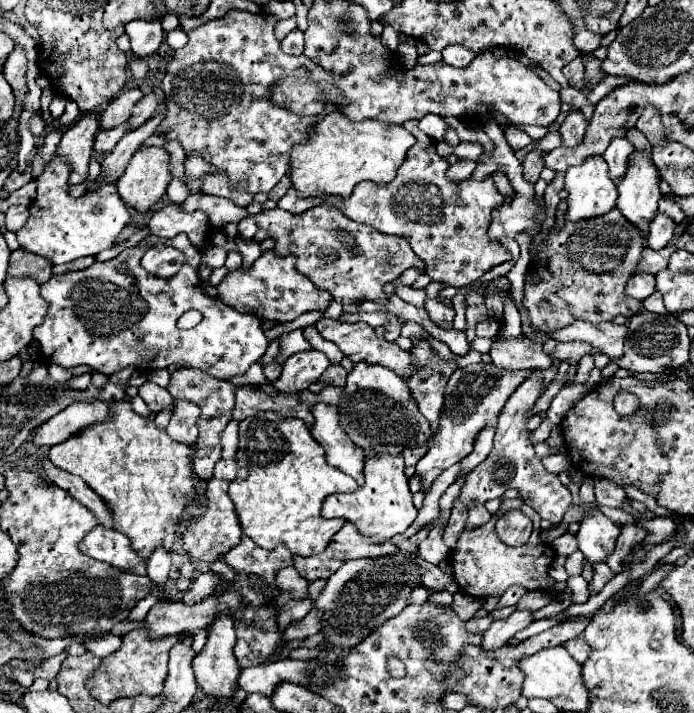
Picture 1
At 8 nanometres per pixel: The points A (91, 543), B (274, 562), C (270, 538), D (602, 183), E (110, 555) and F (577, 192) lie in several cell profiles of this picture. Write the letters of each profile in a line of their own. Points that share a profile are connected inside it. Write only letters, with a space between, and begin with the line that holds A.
A E
B
C
D F

